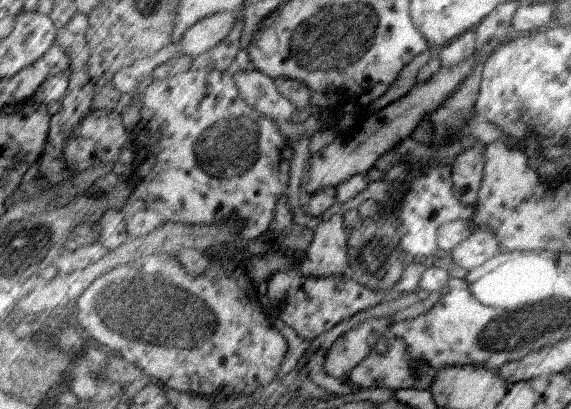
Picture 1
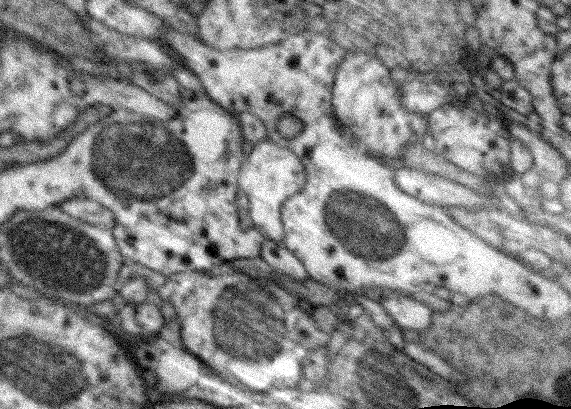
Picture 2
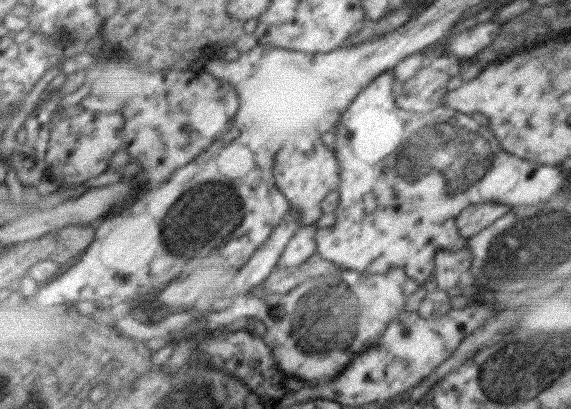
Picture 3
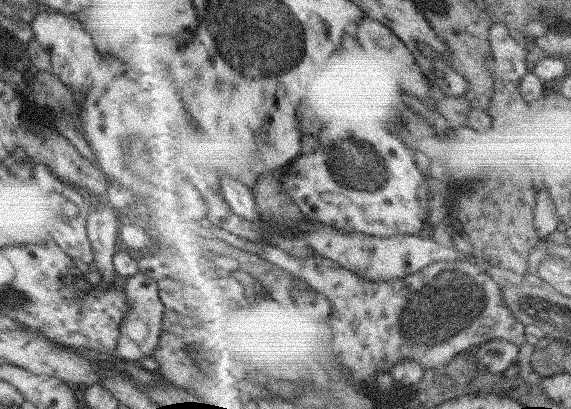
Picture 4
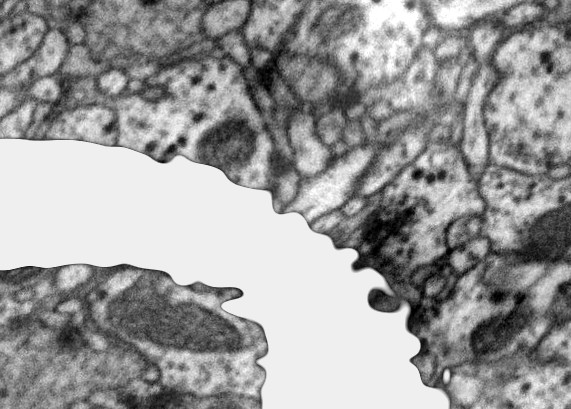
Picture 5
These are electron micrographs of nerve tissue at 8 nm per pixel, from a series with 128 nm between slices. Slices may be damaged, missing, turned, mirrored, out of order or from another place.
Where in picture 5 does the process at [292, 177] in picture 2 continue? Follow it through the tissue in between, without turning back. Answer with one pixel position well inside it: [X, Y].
[311, 156]

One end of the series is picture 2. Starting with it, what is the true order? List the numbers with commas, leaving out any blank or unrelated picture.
2, 3, 5, 1, 4

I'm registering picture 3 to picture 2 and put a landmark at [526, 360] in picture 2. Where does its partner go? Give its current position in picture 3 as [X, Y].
[40, 363]

